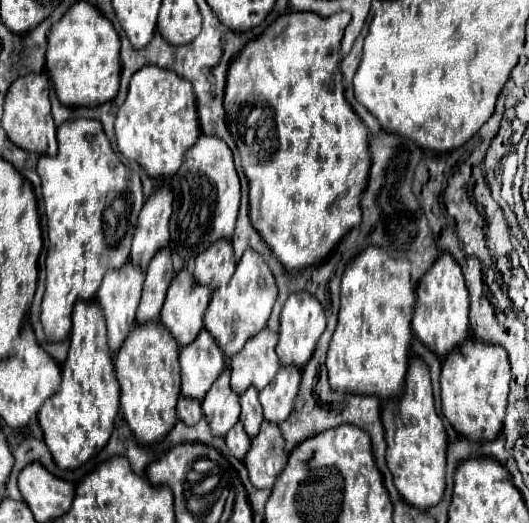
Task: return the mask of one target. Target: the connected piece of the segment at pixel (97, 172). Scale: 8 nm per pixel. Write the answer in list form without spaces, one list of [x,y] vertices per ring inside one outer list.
[[[71,119],[57,127],[59,153],[55,157],[41,155],[37,163],[37,173],[43,183],[47,225],[49,225],[49,251],[47,251],[47,289],[41,305],[41,323],[45,331],[45,339],[49,343],[61,343],[71,333],[71,311],[75,301],[85,299],[91,301],[97,295],[97,289],[103,281],[103,275],[109,269],[121,267],[129,261],[131,239],[137,227],[139,211],[145,203],[141,191],[139,171],[133,169],[133,177],[129,167],[119,161],[111,143],[103,131],[103,125],[95,119]]]

